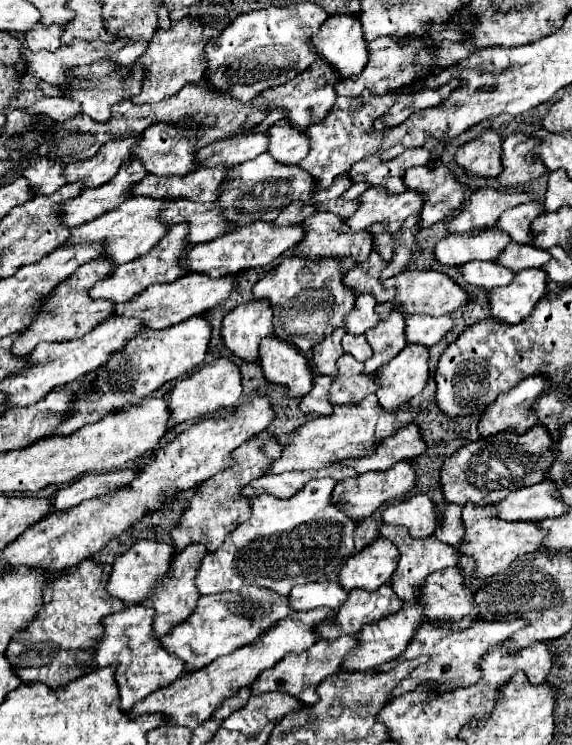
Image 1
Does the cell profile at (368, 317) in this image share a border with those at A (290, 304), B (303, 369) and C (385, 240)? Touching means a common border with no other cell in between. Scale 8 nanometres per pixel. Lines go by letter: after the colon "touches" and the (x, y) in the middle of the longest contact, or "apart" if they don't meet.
A: touches (350, 311)
B: apart
C: apart

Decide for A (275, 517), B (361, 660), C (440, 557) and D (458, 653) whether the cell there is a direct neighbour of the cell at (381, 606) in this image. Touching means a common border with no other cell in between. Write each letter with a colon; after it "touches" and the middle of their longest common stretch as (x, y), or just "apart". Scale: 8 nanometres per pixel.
A: touches (343, 602)
B: touches (380, 618)
C: touches (396, 593)
D: apart

